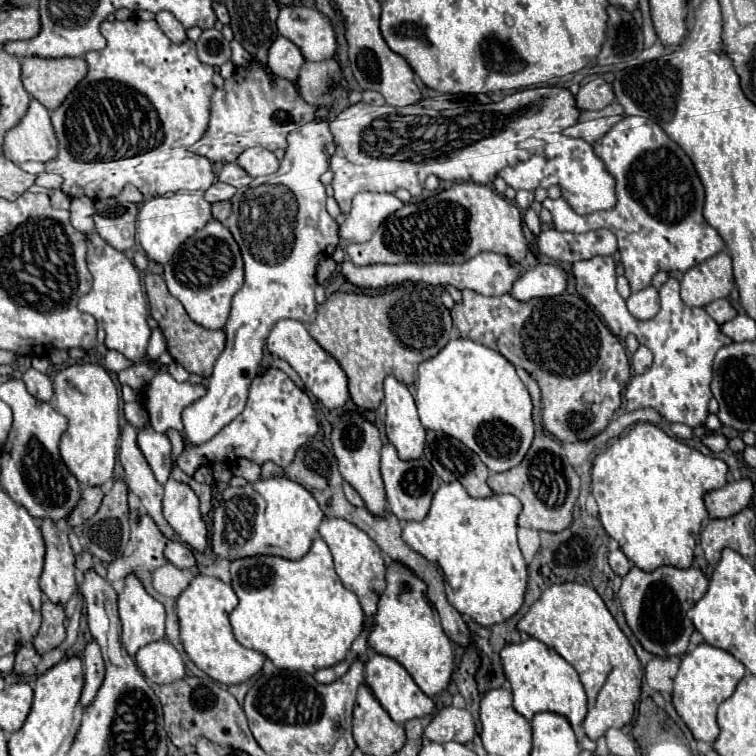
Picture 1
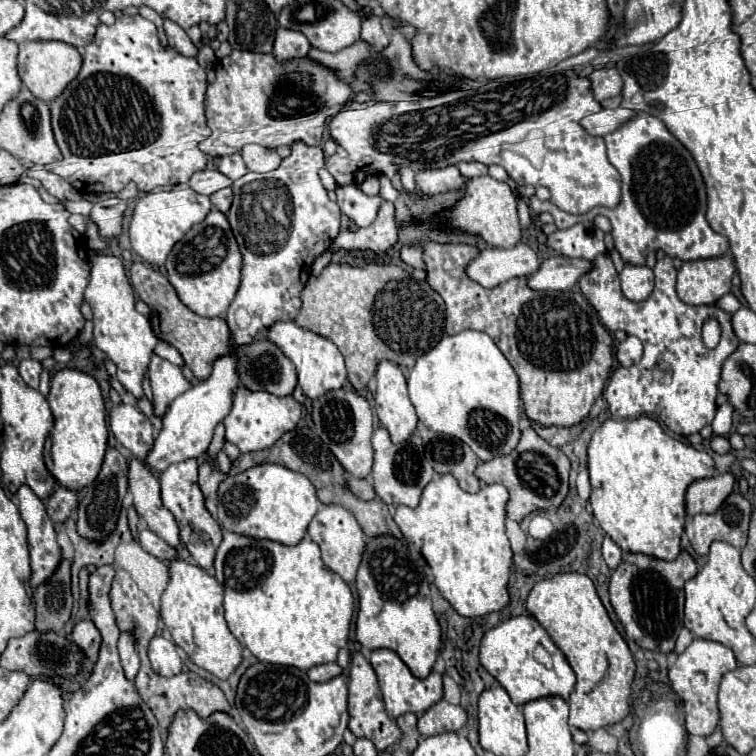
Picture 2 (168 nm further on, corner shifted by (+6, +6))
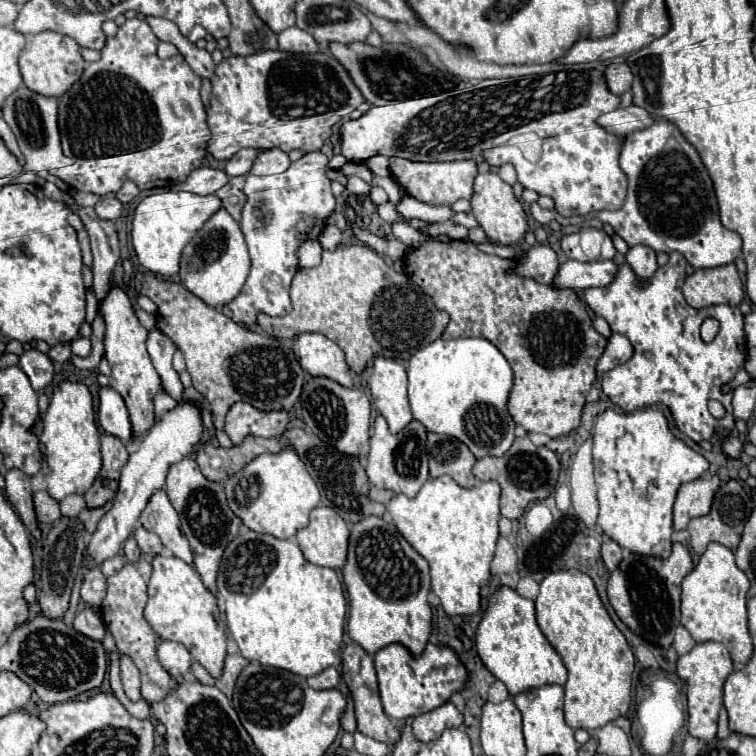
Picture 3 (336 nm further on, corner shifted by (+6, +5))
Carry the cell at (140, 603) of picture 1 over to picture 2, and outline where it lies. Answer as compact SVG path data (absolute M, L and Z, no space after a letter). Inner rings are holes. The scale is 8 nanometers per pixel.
M122 632L120 640L118 640L118 652L120 652L120 660L126 672L126 678L134 680L136 672L138 672L138 650L136 650L136 636L134 632Z

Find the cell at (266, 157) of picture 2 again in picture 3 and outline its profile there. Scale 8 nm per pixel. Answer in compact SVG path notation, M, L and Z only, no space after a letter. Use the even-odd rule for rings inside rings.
M268 149L258 155L250 173L252 175L274 175L274 173L284 173L288 167L290 167L290 159L284 151Z

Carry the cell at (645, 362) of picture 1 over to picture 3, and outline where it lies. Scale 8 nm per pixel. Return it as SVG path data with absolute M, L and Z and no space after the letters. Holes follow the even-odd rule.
M612 333L612 335L608 337L608 345L606 345L602 357L598 359L596 369L598 369L600 373L610 371L610 369L614 369L618 363L624 363L626 359L630 359L632 353L634 353L634 349L630 347L630 341L628 341L624 335L620 335L620 333Z

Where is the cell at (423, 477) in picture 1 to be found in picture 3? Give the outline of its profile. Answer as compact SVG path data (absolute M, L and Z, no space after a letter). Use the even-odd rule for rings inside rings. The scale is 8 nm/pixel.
M382 415L374 421L374 435L370 439L370 455L366 463L366 473L372 485L380 489L392 489L414 497L428 479L428 459L426 459L426 427L416 419L410 421L400 433L392 435L388 423Z

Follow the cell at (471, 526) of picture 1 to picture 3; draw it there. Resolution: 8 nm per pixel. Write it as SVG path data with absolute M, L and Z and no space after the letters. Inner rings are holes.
M448 475L428 479L420 493L412 499L406 495L394 495L388 503L388 513L396 525L396 529L404 535L404 539L428 561L430 565L430 589L440 599L444 611L448 615L474 615L480 609L480 585L490 579L490 561L494 557L496 541L498 541L498 499L500 487L494 481L480 481L472 489L464 489L456 485L456 481Z

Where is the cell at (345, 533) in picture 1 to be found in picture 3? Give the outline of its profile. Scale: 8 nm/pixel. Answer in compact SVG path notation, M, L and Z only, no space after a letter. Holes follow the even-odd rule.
M316 507L306 527L298 529L296 541L308 563L340 569L346 563L346 539L350 537L344 519L330 507Z

